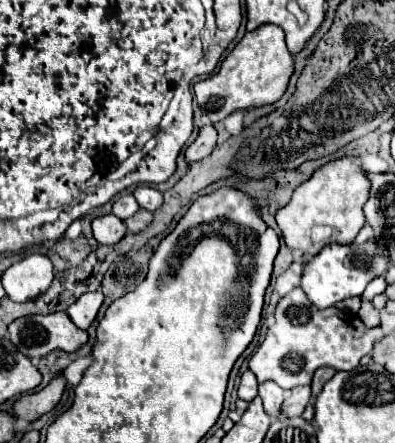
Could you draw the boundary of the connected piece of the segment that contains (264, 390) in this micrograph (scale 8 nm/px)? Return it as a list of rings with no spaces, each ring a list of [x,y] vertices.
[[[266,381],[258,387],[258,395],[262,397],[264,401],[264,411],[272,417],[272,419],[280,419],[284,417],[282,413],[282,403],[284,403],[284,397],[286,397],[286,391],[280,389],[276,383],[272,381]]]

